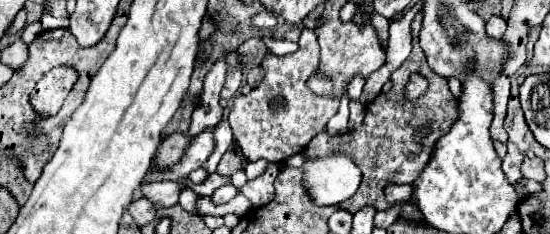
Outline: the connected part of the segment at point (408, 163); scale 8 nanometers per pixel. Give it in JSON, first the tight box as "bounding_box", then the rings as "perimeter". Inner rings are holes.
{"bounding_box":[304,17,458,215],"perimeter":[[[414,17],[412,21],[412,53],[410,57],[392,73],[390,81],[390,89],[382,95],[378,95],[370,105],[368,105],[368,113],[360,125],[360,129],[348,131],[344,135],[328,135],[328,133],[320,133],[310,141],[310,147],[304,149],[304,155],[316,157],[316,155],[328,155],[334,151],[344,151],[348,153],[354,163],[362,169],[362,180],[360,189],[356,191],[356,195],[348,201],[344,201],[344,205],[338,205],[336,209],[346,209],[352,215],[362,209],[362,207],[374,207],[376,211],[386,211],[390,207],[394,207],[392,203],[386,201],[384,197],[384,187],[390,183],[412,183],[418,173],[424,169],[424,165],[430,159],[432,153],[432,145],[448,131],[448,127],[456,121],[458,117],[458,109],[456,109],[456,97],[450,93],[448,83],[444,77],[436,75],[428,63],[426,57],[418,45],[418,31],[420,31],[420,21],[418,17]],[[412,73],[422,73],[428,79],[428,91],[424,95],[420,95],[418,99],[406,99],[404,97],[404,87],[410,81]],[[428,125],[428,137],[418,143],[414,139],[416,131],[420,127]]]}

